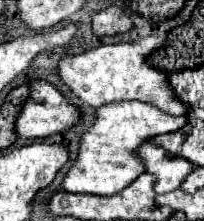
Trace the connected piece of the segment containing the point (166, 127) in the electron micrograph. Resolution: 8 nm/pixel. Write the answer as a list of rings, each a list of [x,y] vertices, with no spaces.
[[[120,102],[112,106],[102,106],[96,110],[98,118],[94,128],[90,128],[80,140],[80,152],[74,166],[64,176],[64,190],[74,194],[96,194],[112,196],[130,186],[142,172],[146,172],[144,162],[138,158],[138,150],[150,138],[160,134],[170,134],[188,124],[188,116],[170,116],[160,108],[146,102]]]

